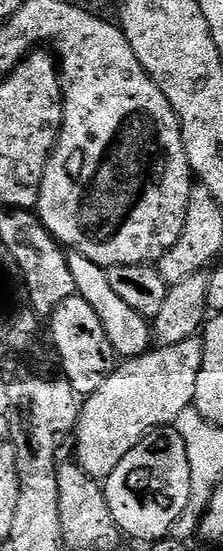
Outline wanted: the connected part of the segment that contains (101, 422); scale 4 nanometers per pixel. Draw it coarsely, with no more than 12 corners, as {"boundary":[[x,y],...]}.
{"boundary":[[197,336],[122,361],[81,402],[82,469],[107,479],[193,405]]}

